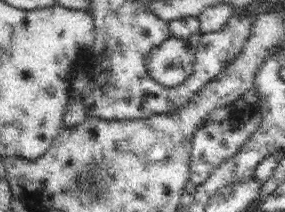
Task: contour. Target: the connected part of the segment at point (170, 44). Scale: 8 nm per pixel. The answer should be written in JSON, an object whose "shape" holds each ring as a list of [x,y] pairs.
{"shape":[[[201,34],[188,38],[169,36],[149,54],[145,69],[163,87],[177,87],[192,73],[194,53],[199,49]]]}

